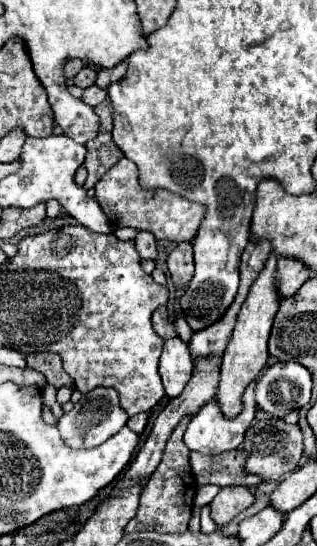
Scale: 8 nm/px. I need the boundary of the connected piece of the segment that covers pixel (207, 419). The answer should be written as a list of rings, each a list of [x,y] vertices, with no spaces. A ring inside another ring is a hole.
[[[250,384],[250,386],[246,388],[246,392],[244,392],[244,410],[242,410],[236,418],[232,418],[232,420],[220,416],[222,412],[220,412],[220,406],[218,406],[216,400],[208,402],[208,404],[190,420],[188,430],[186,430],[186,434],[184,434],[186,446],[188,446],[190,450],[194,450],[194,452],[200,452],[200,454],[220,454],[220,452],[236,450],[236,448],[242,444],[244,432],[248,430],[248,426],[252,424],[254,414],[256,414],[256,396],[254,396],[254,390],[256,390],[254,384]]]

